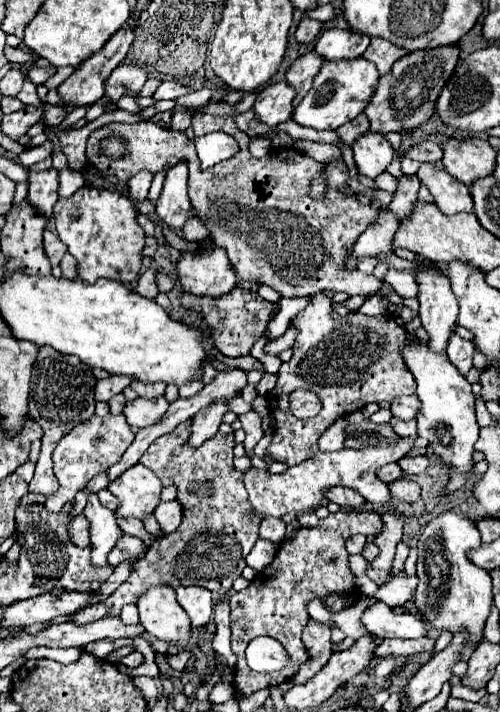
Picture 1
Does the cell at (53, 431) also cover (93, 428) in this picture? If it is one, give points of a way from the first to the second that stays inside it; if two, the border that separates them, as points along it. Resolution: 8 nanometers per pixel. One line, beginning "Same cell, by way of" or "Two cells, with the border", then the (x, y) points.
Two cells, with the border (47, 498), (54, 495), (59, 487), (59, 483), (54, 475), (54, 462), (52, 459), (56, 445), (76, 425), (87, 421), (95, 415)

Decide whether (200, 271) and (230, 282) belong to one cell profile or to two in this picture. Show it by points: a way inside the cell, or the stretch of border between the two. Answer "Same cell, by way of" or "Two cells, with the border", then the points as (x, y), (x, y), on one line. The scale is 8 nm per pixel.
Same cell, by way of (217, 273)

